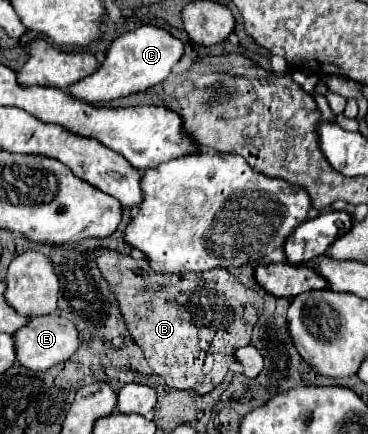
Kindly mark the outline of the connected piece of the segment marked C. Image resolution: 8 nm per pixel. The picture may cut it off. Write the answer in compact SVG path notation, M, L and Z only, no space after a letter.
M142 24L136 30L120 34L110 50L98 72L82 78L78 84L70 88L70 94L78 100L96 104L96 102L108 102L120 96L128 96L134 92L142 92L154 84L164 82L172 68L180 62L184 56L184 42L176 36L172 36L168 30L154 26L154 24Z

